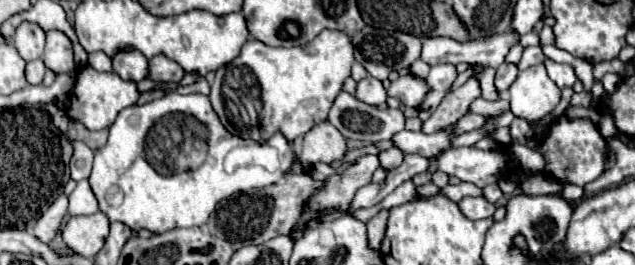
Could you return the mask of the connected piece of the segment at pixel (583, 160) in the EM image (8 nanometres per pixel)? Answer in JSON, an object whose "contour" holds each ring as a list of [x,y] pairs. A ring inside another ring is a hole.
{"contour":[[[561,116],[549,126],[549,132],[547,132],[549,136],[543,138],[541,142],[537,138],[525,140],[525,132],[529,132],[529,122],[525,122],[523,118],[515,118],[511,124],[513,140],[539,150],[547,160],[549,176],[555,176],[561,182],[585,186],[587,182],[593,182],[595,178],[599,178],[603,174],[603,156],[607,154],[607,144],[605,144],[603,136],[599,136],[599,132],[595,130],[595,124],[589,118],[569,120],[567,116]]]}

